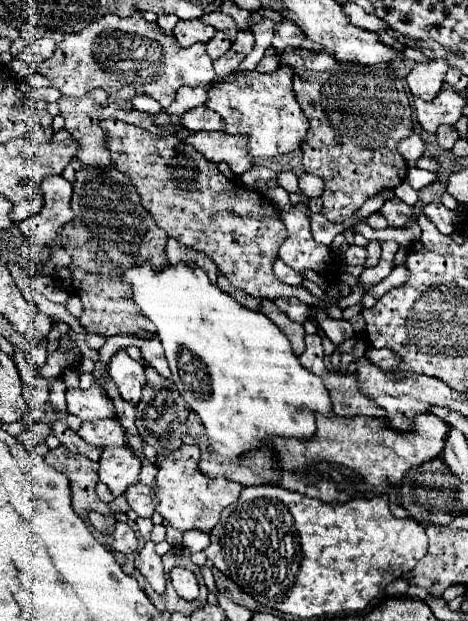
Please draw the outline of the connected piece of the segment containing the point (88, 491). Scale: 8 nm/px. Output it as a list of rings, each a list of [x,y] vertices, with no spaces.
[[[65,445],[51,449],[45,455],[45,461],[69,477],[73,509],[85,523],[89,523],[89,517],[87,517],[89,511],[111,515],[109,505],[103,503],[95,495],[95,485],[99,483],[99,475],[97,475],[99,463],[97,461],[91,461],[87,455],[81,455],[81,453],[73,453]]]

